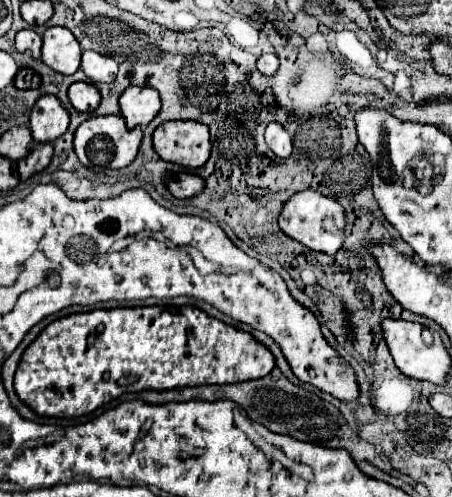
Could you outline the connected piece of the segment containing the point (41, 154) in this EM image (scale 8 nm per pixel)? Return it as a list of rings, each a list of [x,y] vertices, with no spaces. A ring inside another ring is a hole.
[[[37,146],[29,152],[29,158],[23,158],[17,166],[19,170],[19,178],[21,180],[29,180],[33,174],[43,172],[53,158],[53,146]]]

